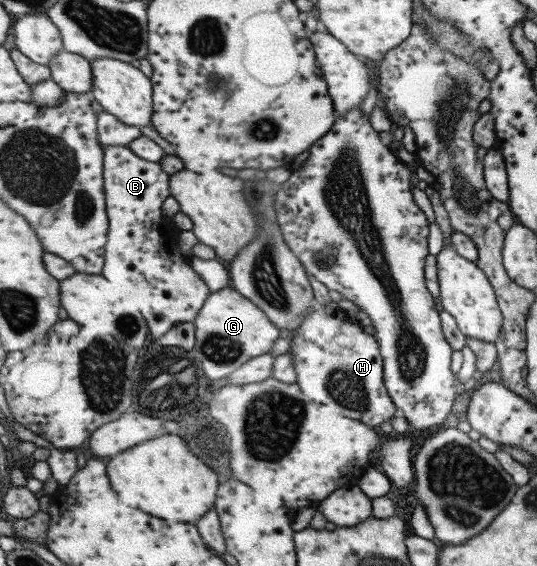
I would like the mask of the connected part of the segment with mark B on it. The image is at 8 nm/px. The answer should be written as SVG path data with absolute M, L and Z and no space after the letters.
M109 145L105 150L105 191L109 214L109 241L105 257L105 269L101 273L114 285L130 295L141 308L149 323L149 331L158 340L179 323L193 322L202 309L211 289L191 263L176 247L177 240L170 231L172 219L166 219L162 205L172 197L168 189L168 173L159 162L142 159L129 146Z

